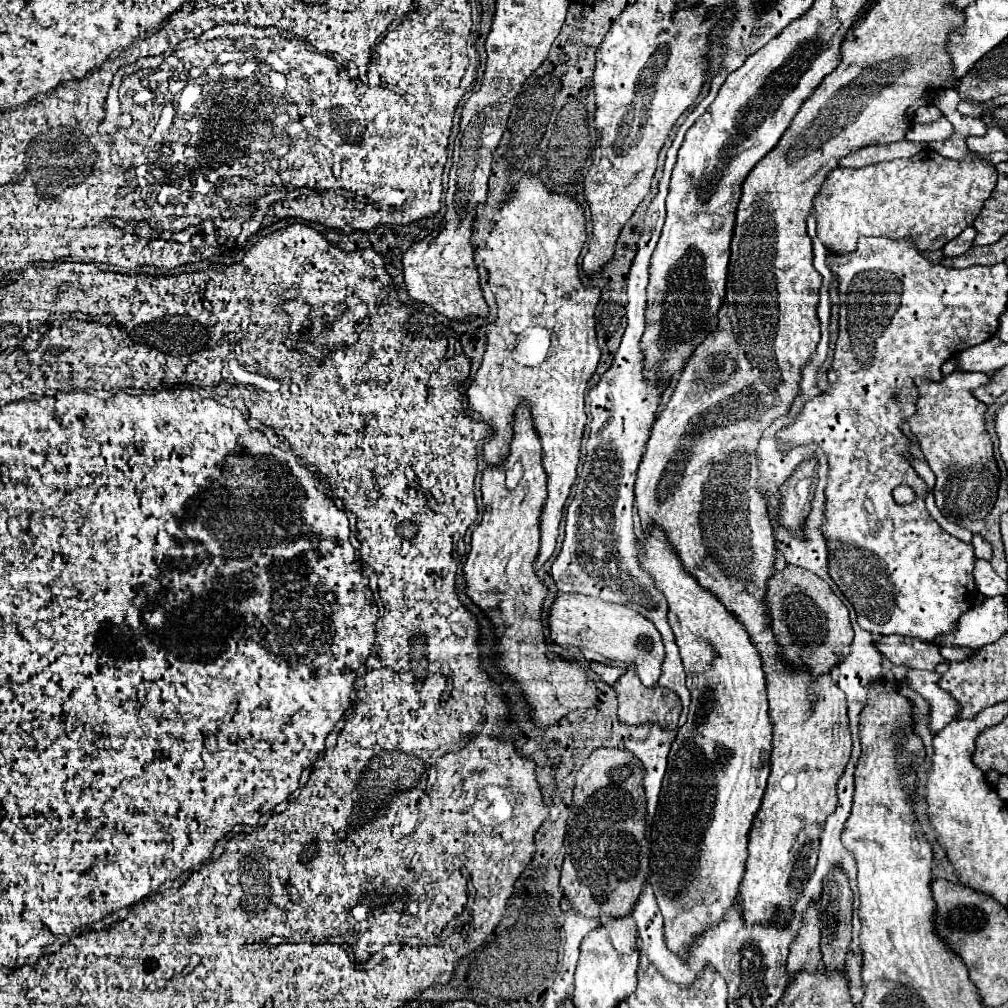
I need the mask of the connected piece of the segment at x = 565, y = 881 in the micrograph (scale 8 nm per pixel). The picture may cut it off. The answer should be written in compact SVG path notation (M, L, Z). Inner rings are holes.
M603 747L589 755L581 771L575 779L575 807L567 821L565 833L565 859L561 867L561 889L563 897L569 901L575 911L587 919L603 919L603 917L625 917L631 913L637 903L649 869L651 857L651 841L647 839L647 811L645 811L645 789L643 789L643 773L639 759L631 755L627 749Z

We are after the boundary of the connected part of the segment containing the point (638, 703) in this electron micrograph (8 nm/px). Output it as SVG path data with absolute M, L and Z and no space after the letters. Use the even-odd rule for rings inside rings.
M591 661L589 669L595 671L601 681L605 683L615 683L615 691L617 691L617 699L619 699L619 719L627 725L635 725L635 723L659 723L665 729L675 729L679 715L681 715L681 701L677 699L675 691L669 691L661 685L653 685L653 687L645 687L639 679L637 679L637 667L629 665L625 675L621 667L615 665L607 665L607 663L599 663L599 661Z

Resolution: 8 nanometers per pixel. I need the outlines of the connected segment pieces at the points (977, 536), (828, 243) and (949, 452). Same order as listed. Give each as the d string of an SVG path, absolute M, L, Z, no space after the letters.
M973 533L973 541L971 541L971 543L975 545L975 555L977 555L977 559L991 561L991 557L993 557L993 545L991 545L981 533Z
M923 149L921 153L909 159L893 159L877 165L867 165L861 169L837 167L827 177L821 193L813 201L817 235L829 251L839 255L855 251L857 239L865 235L891 237L891 239L913 237L921 251L935 251L945 247L951 239L955 239L965 227L969 227L975 221L996 182L997 172L994 165L987 165L983 161L945 159L931 149Z
M953 371L953 373L945 375L941 381L923 381L923 383L919 383L919 397L915 401L917 413L907 419L913 437L919 441L919 447L921 447L931 471L937 477L935 503L937 503L939 511L943 513L943 517L947 517L949 521L985 519L987 513L991 511L991 507L997 501L1001 475L999 475L999 467L997 467L995 453L993 453L993 441L991 441L991 437L985 429L987 405L981 403L979 399L975 399L975 395L973 395L973 389L989 383L989 377L991 375L987 375L987 373Z

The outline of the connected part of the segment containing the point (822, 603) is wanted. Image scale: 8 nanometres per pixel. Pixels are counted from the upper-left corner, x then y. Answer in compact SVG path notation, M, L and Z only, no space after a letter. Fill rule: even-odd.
M789 563L783 569L775 569L767 583L765 607L771 617L769 627L775 635L781 661L785 663L789 671L807 671L815 679L815 677L827 675L833 667L841 663L841 659L845 659L845 655L849 655L849 647L853 643L853 627L851 627L849 611L843 605L843 601L831 591L831 587L821 577L813 575L811 571L793 567Z

